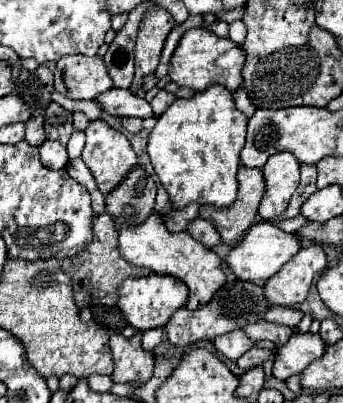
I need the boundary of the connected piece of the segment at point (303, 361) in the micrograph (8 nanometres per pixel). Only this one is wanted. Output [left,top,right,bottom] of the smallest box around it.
[274,333,326,379]

